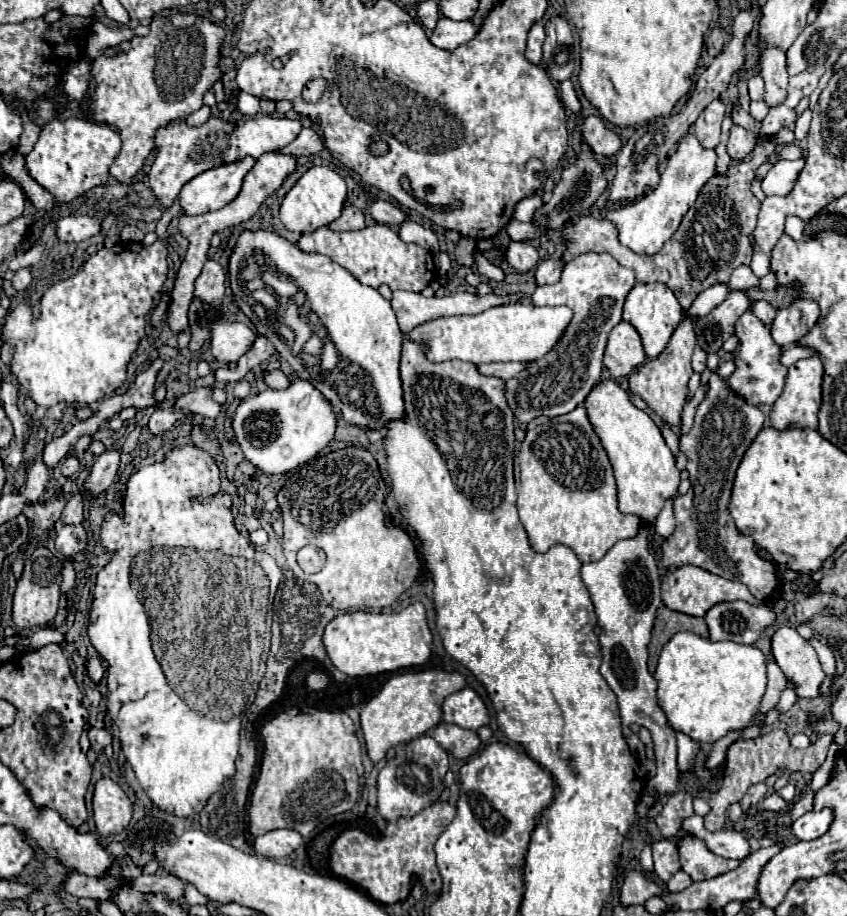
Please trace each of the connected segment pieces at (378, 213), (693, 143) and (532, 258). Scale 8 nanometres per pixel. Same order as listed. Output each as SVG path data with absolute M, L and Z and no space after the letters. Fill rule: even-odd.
M374 200L372 202L372 210L374 210L372 212L374 220L380 222L380 224L396 226L396 224L402 224L406 220L406 214L398 206L394 206L394 204L386 202L386 200Z
M686 134L680 140L678 150L668 158L666 170L660 174L656 188L616 210L602 210L602 216L616 224L624 246L634 252L658 252L658 248L662 248L662 244L676 232L682 216L702 190L702 184L706 184L706 180L716 172L716 160L718 156L714 150L704 148L694 134Z
M510 242L506 250L506 260L518 272L528 272L538 266L540 256L538 256L538 250L528 242Z

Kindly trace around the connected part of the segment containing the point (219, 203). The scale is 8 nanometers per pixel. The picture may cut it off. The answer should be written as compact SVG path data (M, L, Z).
M246 156L242 160L220 164L194 176L184 184L180 192L180 204L184 212L190 216L206 214L220 210L222 206L232 202L242 188L244 176L252 170L254 164L256 160L252 156Z

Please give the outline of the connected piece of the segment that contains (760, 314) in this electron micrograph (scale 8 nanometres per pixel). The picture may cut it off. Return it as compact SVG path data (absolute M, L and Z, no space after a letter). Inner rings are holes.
M759 300L753 303L752 311L754 314L764 322L766 326L771 326L777 311L769 302Z

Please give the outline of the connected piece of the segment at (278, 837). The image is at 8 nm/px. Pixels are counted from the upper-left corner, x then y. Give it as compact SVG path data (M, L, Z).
M270 830L262 836L254 838L254 850L260 856L268 858L284 858L292 854L298 844L302 844L302 836L294 830Z

